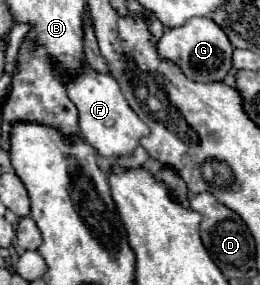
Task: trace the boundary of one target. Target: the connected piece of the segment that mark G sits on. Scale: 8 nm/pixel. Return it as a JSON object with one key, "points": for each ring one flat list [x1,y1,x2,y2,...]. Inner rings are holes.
{"points":[[190,18,184,26,168,28,164,36,158,40,158,52,160,56,172,60,178,64,184,74,196,82,216,82,224,80,228,70,232,68,232,52,234,46,228,42,228,36,212,18]]}

